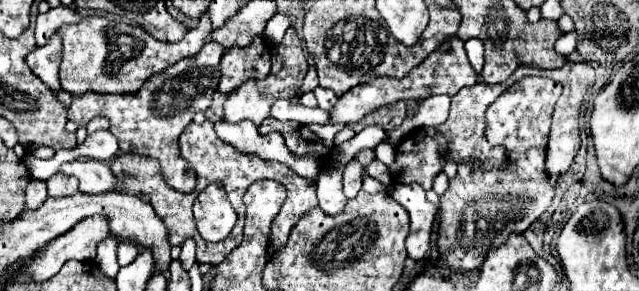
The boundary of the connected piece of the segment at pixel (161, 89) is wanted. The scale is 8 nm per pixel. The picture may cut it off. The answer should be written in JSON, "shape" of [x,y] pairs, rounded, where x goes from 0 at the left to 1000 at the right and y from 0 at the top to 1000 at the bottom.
{"shape":[[[329,141],[302,196],[302,216],[290,216],[286,230],[330,237],[277,237],[280,223],[271,223],[252,251],[243,251],[243,265],[230,271],[214,326],[133,320],[130,333],[114,333],[105,395],[108,409],[117,409],[127,436],[136,430],[136,416],[149,395],[164,395],[174,416],[174,457],[183,471],[186,512],[192,526],[218,526],[246,546],[261,636],[268,636],[268,649],[280,663],[299,663],[308,636],[308,601],[280,526],[280,464],[302,416],[305,388],[327,375],[343,285],[343,210],[349,182],[352,168],[343,148]]]}

